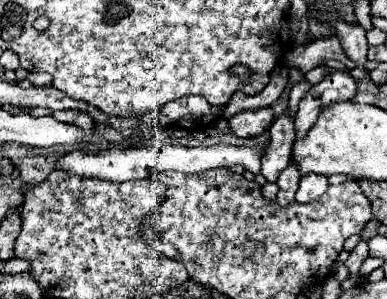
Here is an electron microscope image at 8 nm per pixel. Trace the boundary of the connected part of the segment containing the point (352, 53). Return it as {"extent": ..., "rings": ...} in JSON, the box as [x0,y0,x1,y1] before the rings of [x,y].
{"extent":[329,19,369,67],"rings":[[[331,19],[329,21],[335,23],[335,29],[337,29],[337,37],[343,45],[343,51],[345,55],[355,63],[355,67],[363,67],[369,63],[367,59],[367,39],[365,39],[365,29],[361,25],[349,25],[349,23],[343,23],[343,21],[337,21],[337,19]]]}

